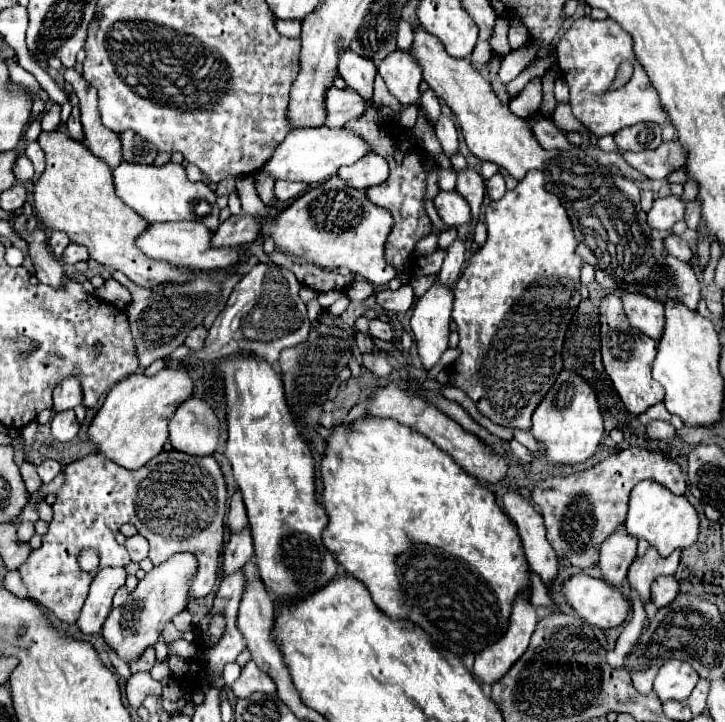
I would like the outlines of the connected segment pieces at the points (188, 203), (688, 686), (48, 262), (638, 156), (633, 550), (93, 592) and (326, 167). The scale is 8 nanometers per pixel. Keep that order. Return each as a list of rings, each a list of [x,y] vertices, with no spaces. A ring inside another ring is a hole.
[[[121,162],[113,170],[113,182],[119,198],[123,198],[123,202],[127,202],[127,206],[131,206],[147,222],[191,220],[205,224],[209,230],[217,230],[221,224],[215,192],[203,182],[191,182],[185,174],[183,164],[167,162],[163,166],[143,166],[143,164]]]
[[[667,660],[655,678],[653,690],[661,702],[667,700],[685,700],[691,694],[699,680],[699,674],[685,660]]]
[[[17,216],[15,218],[15,228],[19,230],[21,238],[29,242],[31,246],[31,260],[37,268],[37,280],[43,284],[49,284],[53,288],[63,288],[65,282],[69,280],[69,276],[65,274],[61,262],[57,262],[57,258],[47,250],[47,234],[43,230],[35,230],[33,234],[25,232],[25,216]]]
[[[677,140],[661,144],[653,152],[623,152],[623,158],[631,168],[639,170],[651,180],[667,178],[671,170],[681,168],[681,162],[685,162],[685,154],[681,154],[681,146],[677,146]]]
[[[625,526],[617,528],[617,534],[607,538],[599,552],[599,568],[603,580],[611,586],[621,586],[627,578],[627,570],[637,556],[637,540],[629,538]]]
[[[103,568],[97,572],[77,626],[87,634],[99,634],[111,610],[111,598],[119,586],[125,584],[125,568]]]
[[[295,128],[289,136],[275,148],[273,156],[261,166],[261,172],[269,174],[273,180],[289,180],[289,182],[305,182],[317,186],[319,182],[327,182],[329,176],[337,174],[339,166],[353,164],[365,152],[369,152],[369,144],[365,144],[357,134],[349,134],[345,128]]]

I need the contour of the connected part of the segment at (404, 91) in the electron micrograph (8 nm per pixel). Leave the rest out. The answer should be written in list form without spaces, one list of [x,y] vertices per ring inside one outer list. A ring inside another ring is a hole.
[[[393,52],[379,64],[379,74],[385,80],[389,92],[403,104],[419,102],[421,68],[409,58],[409,52]]]

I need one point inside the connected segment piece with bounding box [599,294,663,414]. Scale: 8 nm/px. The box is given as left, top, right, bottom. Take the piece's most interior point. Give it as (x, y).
(628, 355)

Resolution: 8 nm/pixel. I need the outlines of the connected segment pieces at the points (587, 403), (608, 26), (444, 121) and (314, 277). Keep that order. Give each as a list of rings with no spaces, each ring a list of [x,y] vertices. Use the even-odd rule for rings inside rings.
[[[563,370],[551,386],[549,394],[545,394],[545,398],[541,400],[541,406],[537,406],[537,410],[533,412],[529,432],[543,446],[539,460],[547,464],[567,466],[583,464],[595,454],[603,438],[603,416],[595,392],[589,388],[587,382],[583,382],[583,378]]]
[[[589,16],[577,18],[559,40],[557,56],[561,74],[569,86],[571,96],[569,104],[573,108],[573,114],[595,138],[615,134],[617,130],[633,126],[637,122],[661,124],[667,120],[665,112],[657,102],[657,92],[649,84],[643,66],[635,62],[633,42],[629,34],[625,34],[621,26],[617,26],[617,22],[613,22],[611,18],[605,20],[593,20]],[[623,62],[633,64],[633,76],[625,86],[615,88],[613,82]]]
[[[441,116],[437,120],[437,124],[435,124],[435,132],[437,132],[437,138],[439,138],[439,142],[441,142],[447,158],[459,154],[458,132],[455,124],[451,122],[451,118]]]
[[[273,254],[271,256],[273,262],[293,270],[293,274],[297,274],[297,280],[317,292],[325,292],[331,288],[347,288],[353,282],[353,274],[351,276],[341,276],[337,270],[321,270],[319,266],[309,266],[307,262],[289,262],[289,258],[285,258],[285,254]]]

